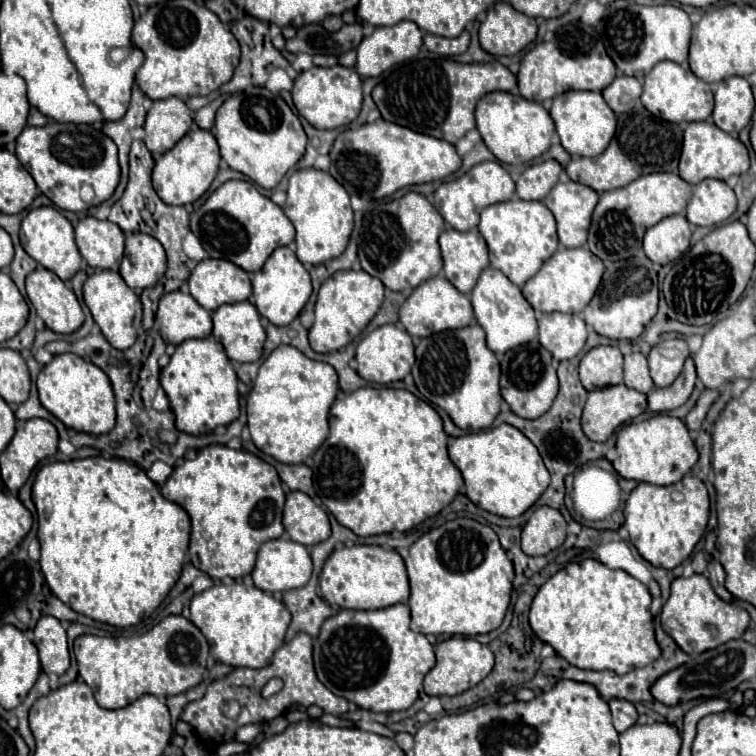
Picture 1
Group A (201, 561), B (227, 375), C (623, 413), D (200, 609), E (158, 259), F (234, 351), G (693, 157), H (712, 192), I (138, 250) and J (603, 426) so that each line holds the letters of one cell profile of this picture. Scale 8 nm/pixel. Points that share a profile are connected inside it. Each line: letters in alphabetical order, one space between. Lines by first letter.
A
B
C J
D
E I
F
G
H

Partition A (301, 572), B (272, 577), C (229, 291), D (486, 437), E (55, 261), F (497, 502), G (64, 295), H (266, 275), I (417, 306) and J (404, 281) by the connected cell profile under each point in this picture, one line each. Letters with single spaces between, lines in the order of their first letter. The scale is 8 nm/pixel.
A B
C
D F
E
G
H
I
J

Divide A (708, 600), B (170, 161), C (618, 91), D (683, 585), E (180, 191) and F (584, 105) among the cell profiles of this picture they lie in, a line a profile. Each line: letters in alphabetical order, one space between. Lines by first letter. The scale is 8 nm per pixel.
A D
B E
C
F

